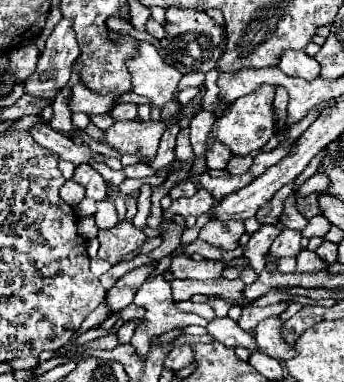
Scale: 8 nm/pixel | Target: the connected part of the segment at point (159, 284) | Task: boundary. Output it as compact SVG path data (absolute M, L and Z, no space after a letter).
M163 273L149 277L139 287L139 293L135 295L133 303L147 309L145 325L137 327L135 335L131 339L131 347L135 349L137 357L147 357L147 353L151 349L149 337L153 337L153 335L163 335L171 329L187 327L187 325L201 325L201 327L207 325L207 319L175 309L173 297L171 297L171 287Z

